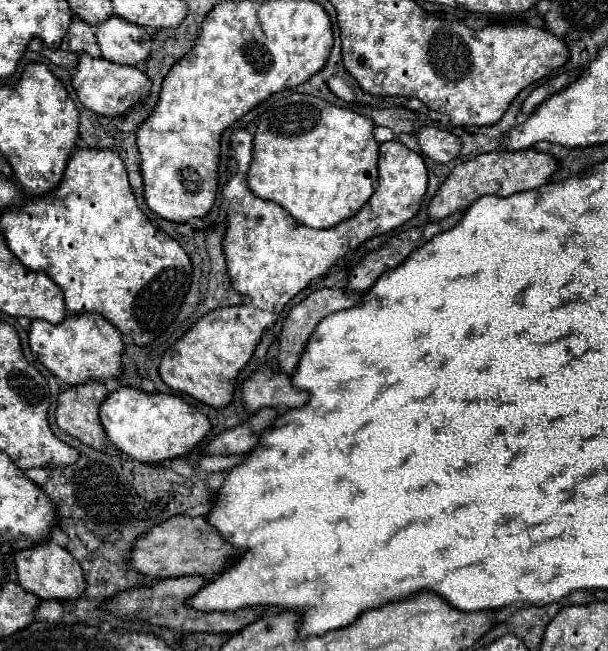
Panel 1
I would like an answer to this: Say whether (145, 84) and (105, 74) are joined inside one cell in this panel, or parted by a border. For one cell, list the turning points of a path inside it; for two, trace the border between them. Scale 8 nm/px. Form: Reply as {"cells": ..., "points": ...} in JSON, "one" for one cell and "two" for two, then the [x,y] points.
{"cells":"one","points":[[137,78]]}

